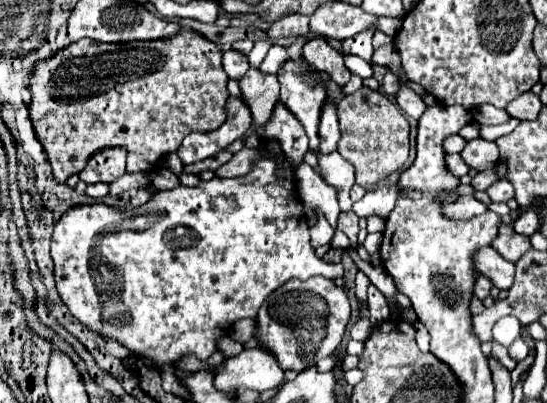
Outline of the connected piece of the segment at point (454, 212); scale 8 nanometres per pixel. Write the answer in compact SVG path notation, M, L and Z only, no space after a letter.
M473 195L457 197L453 203L447 203L441 207L441 213L455 221L469 221L473 215L481 215L487 211L487 205L479 203Z

